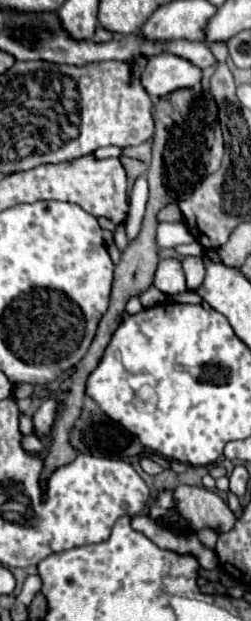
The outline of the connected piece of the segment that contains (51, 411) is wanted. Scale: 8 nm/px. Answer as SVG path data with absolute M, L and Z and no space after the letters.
M55 398L43 400L39 410L33 414L33 424L35 424L35 430L37 430L39 436L49 434L49 430L53 426L53 420L55 420L55 414L57 414L57 400Z

